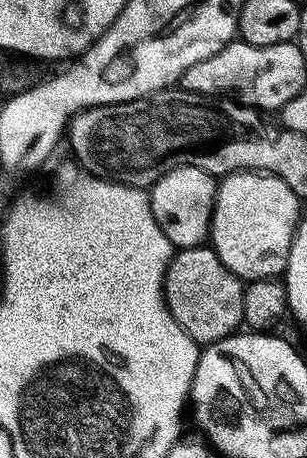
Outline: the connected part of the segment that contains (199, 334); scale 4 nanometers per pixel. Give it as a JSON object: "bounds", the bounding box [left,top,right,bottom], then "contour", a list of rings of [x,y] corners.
{"bounds":[165,246,246,348],"contour":[[[212,246],[196,247],[174,254],[165,278],[165,300],[169,312],[179,325],[202,348],[210,347],[224,339],[230,339],[242,330],[245,314],[243,297],[246,284],[219,261]]]}

